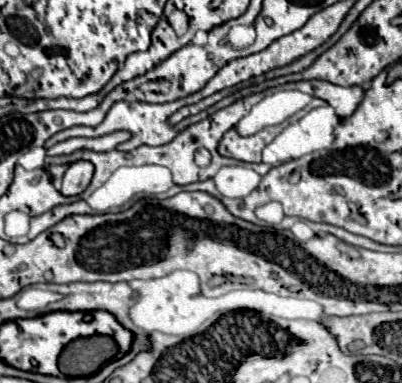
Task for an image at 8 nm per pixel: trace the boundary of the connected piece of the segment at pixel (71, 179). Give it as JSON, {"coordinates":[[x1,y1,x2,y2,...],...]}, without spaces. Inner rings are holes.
{"coordinates":[[89,161,71,163,63,175,61,193,67,197,83,193,87,189,87,185,91,183,91,177,93,177,93,163,89,163]]}

